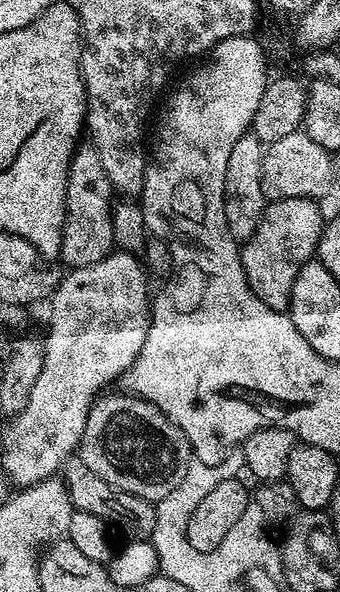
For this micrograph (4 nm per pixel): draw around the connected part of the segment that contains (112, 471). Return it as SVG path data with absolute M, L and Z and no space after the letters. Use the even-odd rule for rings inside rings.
M120 394L121 396L102 395L94 399L89 409L87 426L81 435L79 455L99 478L106 480L118 492L130 492L142 496L144 500L156 502L162 500L171 490L175 490L187 473L191 461L191 445L183 430L175 422L171 422L157 409L150 400L143 400L140 396Z

